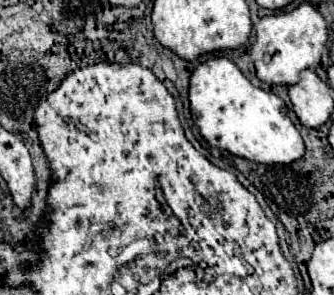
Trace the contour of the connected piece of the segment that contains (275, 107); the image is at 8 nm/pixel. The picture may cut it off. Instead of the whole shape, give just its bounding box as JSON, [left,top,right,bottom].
[188,56,304,164]

